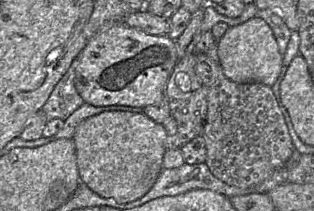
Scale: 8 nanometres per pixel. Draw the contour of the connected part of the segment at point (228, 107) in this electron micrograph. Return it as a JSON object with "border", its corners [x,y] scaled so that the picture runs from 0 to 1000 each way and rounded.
{"border":[[[691,194],[685,213],[678,213],[669,237],[656,251],[682,299],[688,299],[688,336],[691,336],[691,374],[659,427],[659,540],[656,569],[646,592],[643,649],[653,664],[656,711],[659,711],[659,749],[653,773],[666,791],[672,820],[717,863],[726,877],[761,886],[761,891],[790,891],[809,877],[818,877],[850,844],[857,844],[879,806],[904,796],[914,768],[924,758],[933,735],[936,692],[930,682],[927,645],[920,635],[917,597],[908,573],[908,555],[898,536],[892,493],[876,460],[873,436],[866,431],[860,408],[841,403],[834,393],[748,393],[729,379],[710,346],[707,322],[697,299],[694,251],[691,251]]]}

